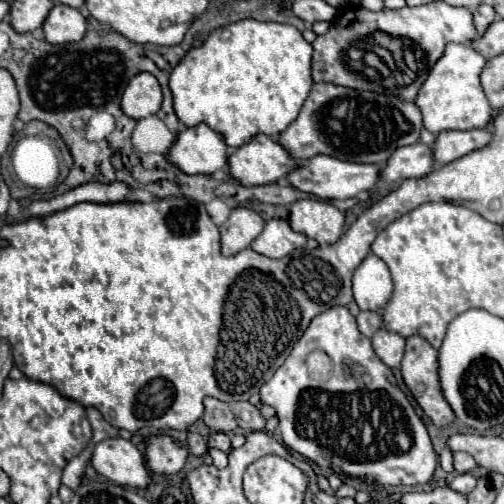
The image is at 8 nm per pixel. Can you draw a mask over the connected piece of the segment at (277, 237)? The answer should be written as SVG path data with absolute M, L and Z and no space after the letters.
M270 220L266 222L262 234L250 244L250 248L268 258L284 258L292 250L306 246L306 240L308 238L294 232L286 220Z

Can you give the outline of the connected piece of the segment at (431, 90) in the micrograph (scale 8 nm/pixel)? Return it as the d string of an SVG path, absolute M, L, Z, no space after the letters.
M448 44L442 58L430 70L426 82L420 86L416 104L422 112L424 128L432 134L442 130L474 130L484 128L492 118L492 108L480 86L480 72L486 58L466 44Z

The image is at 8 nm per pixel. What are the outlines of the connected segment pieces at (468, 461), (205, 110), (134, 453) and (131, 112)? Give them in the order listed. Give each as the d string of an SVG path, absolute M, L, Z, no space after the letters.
M454 452L454 470L458 474L472 472L474 468L476 468L476 460L470 454L466 454L466 452Z
M238 20L216 28L172 70L174 112L184 126L206 122L230 148L242 146L256 134L278 136L298 116L312 88L310 60L312 44L290 24Z
M110 438L96 444L92 454L92 466L98 474L122 486L144 488L150 482L142 452L124 438Z
M140 72L126 86L120 108L126 116L136 120L156 114L160 110L160 104L162 104L162 92L158 80L148 72Z

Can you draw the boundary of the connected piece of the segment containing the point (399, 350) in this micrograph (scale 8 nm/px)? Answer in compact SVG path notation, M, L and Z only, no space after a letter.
M378 330L372 336L372 348L378 354L378 358L390 366L390 368L398 368L402 362L402 354L404 354L404 338L396 332L388 332L388 330Z

